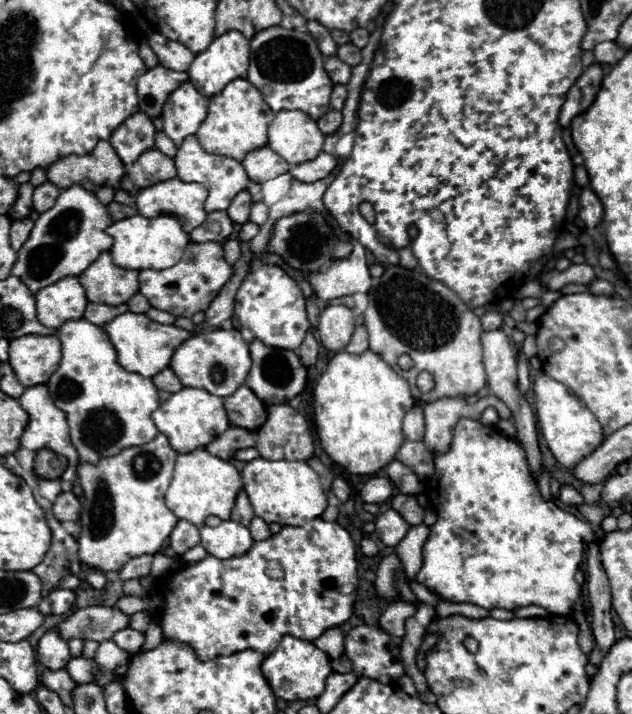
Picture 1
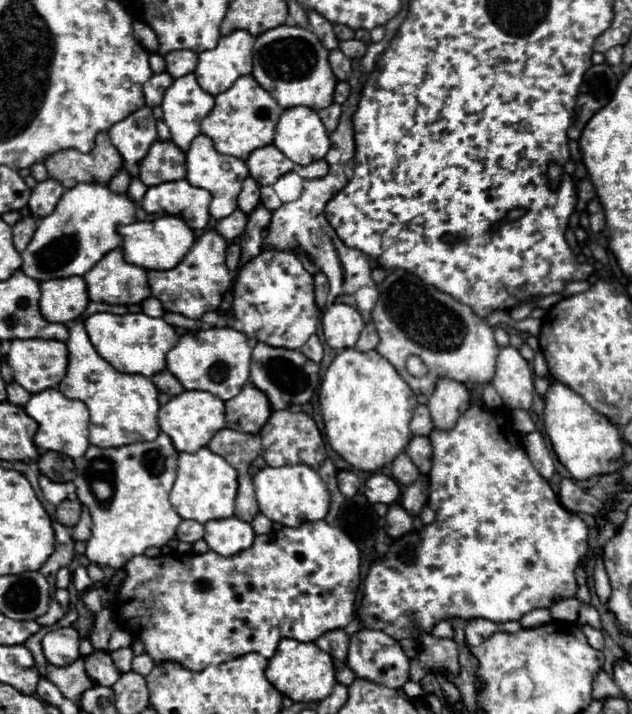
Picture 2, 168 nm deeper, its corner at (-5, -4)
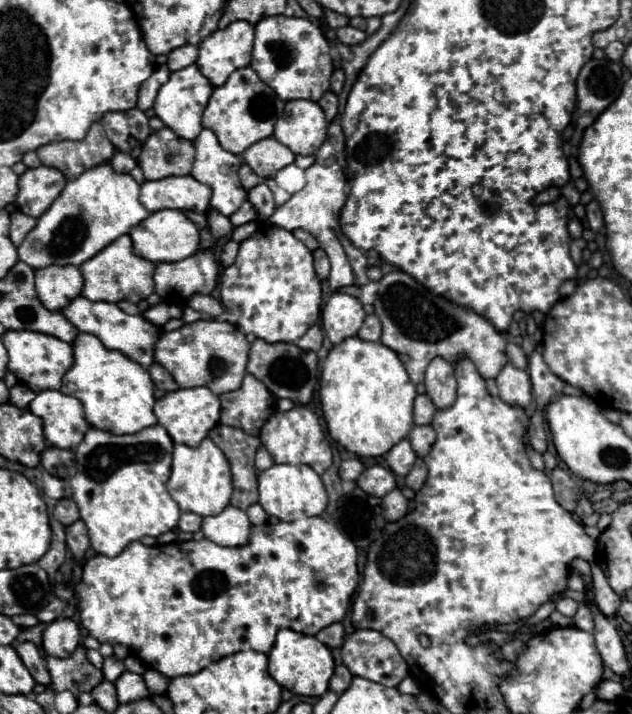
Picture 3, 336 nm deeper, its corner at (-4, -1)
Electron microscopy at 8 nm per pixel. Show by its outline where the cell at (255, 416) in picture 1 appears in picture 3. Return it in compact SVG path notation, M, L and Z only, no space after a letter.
M245 375L239 389L221 395L221 425L239 427L249 435L259 435L263 423L277 409L277 399L253 375Z

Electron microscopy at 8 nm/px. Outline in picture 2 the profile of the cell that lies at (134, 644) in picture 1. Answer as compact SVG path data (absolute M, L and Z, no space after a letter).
M118 648L118 650L110 652L110 656L112 656L112 660L114 660L114 664L116 664L116 668L120 672L128 672L130 670L130 664L132 664L132 658L134 658L132 648Z

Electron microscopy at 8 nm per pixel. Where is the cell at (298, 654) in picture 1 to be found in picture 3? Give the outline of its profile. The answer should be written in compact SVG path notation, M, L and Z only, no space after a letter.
M281 629L277 633L277 641L269 651L269 673L271 677L285 689L295 695L321 697L329 691L329 679L333 675L335 663L327 645L323 645L317 637L303 635L291 629Z

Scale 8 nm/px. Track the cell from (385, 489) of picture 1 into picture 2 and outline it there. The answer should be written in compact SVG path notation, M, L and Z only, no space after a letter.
M372 474L366 482L366 488L364 488L364 494L366 498L376 504L376 502L382 502L382 504L394 504L398 502L400 498L400 486L396 484L394 478L386 476L386 474Z

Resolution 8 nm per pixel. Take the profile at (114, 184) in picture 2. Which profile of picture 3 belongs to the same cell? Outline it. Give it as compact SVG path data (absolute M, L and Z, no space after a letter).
M117 151L113 155L113 159L111 159L111 165L113 165L113 169L117 169L117 173L129 173L137 163L135 163L135 159L129 153Z

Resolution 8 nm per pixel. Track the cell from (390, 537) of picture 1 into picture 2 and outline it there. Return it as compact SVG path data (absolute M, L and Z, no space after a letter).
M392 504L386 514L386 532L390 538L400 538L412 530L412 516L400 506Z

